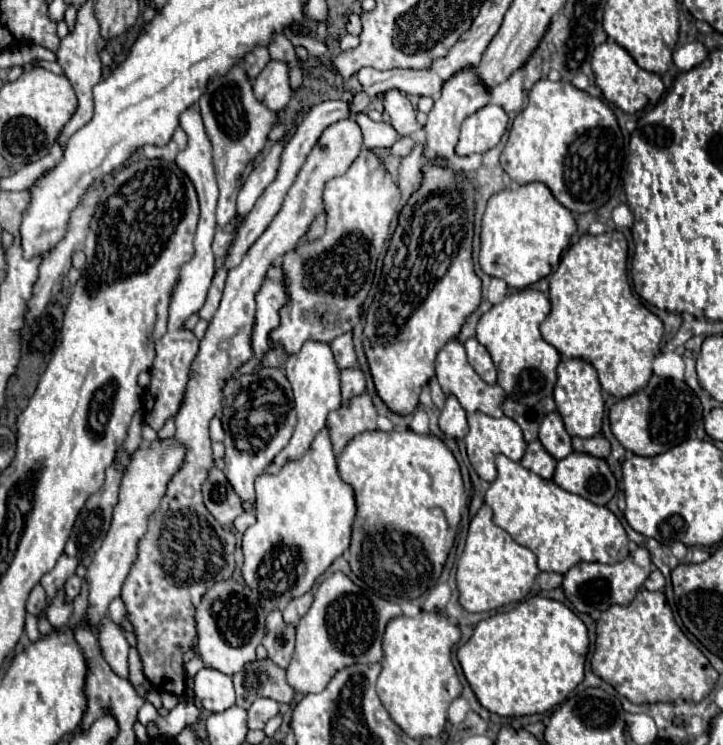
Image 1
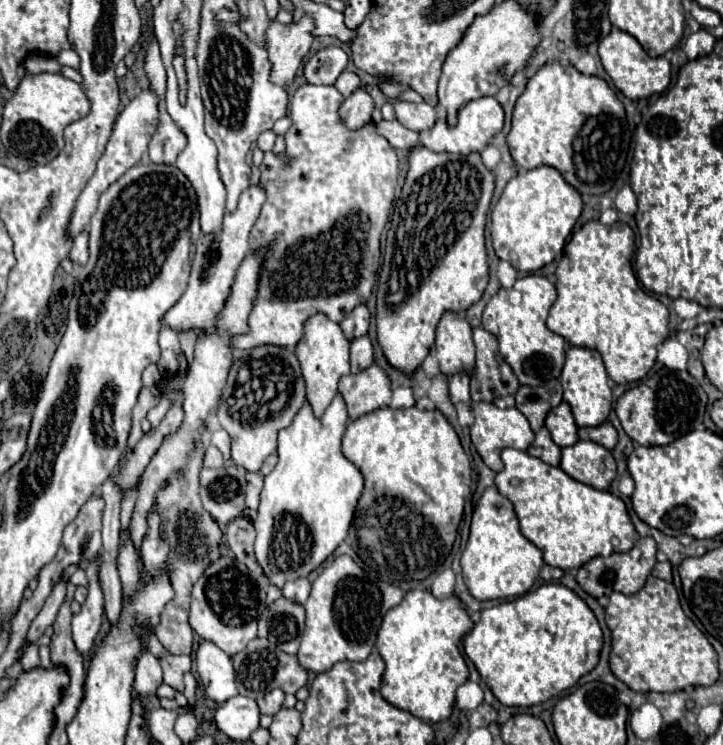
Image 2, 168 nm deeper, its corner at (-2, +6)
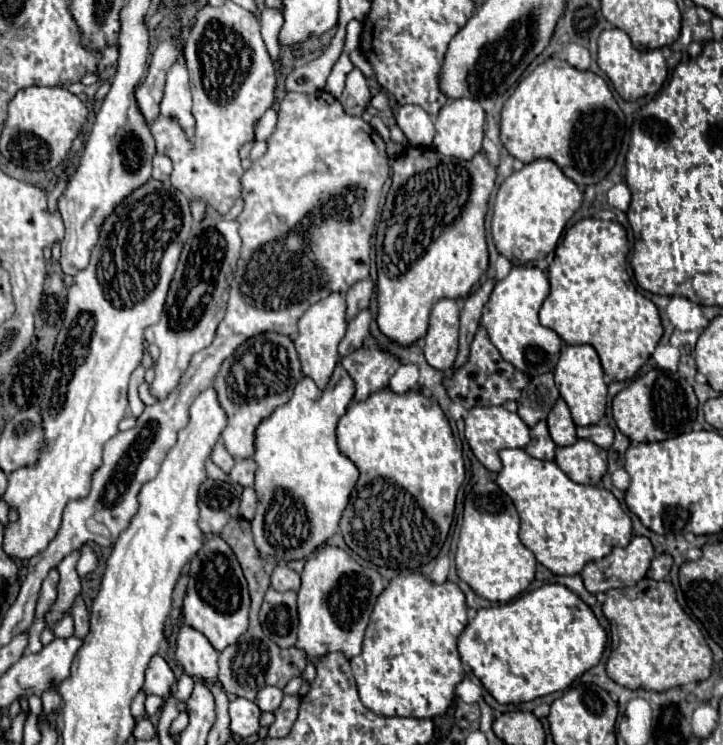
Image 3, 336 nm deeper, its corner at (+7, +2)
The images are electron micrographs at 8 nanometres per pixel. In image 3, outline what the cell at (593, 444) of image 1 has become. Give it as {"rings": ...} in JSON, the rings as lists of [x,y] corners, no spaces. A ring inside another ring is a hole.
{"rings":[[[594,424],[594,426],[580,426],[576,430],[576,436],[578,438],[584,438],[584,440],[590,440],[594,442],[596,446],[608,450],[614,442],[614,430],[610,426],[602,426],[602,424]]]}

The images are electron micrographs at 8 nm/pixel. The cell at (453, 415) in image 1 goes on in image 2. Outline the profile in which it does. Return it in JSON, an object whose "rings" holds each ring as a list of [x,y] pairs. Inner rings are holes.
{"rings":[[[467,372],[453,374],[449,378],[449,392],[451,392],[453,404],[459,404],[459,402],[469,404],[471,402],[471,398],[469,398],[469,374]]]}

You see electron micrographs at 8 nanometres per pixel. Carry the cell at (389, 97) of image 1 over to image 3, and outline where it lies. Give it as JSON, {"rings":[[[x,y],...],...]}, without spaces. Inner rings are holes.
{"rings":[[[400,106],[396,122],[412,146],[430,146],[434,138],[434,122],[426,110],[420,106]]]}

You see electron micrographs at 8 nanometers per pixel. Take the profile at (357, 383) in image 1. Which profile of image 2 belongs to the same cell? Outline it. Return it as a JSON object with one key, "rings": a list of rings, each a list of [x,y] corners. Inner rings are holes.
{"rings":[[[369,336],[351,340],[351,372],[361,372],[373,362],[373,346]]]}

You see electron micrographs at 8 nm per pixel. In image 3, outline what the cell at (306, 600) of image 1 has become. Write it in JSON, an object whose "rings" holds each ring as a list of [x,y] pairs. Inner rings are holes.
{"rings":[[[276,566],[274,574],[272,574],[272,588],[278,592],[286,592],[286,590],[298,592],[300,576],[294,570],[290,570],[288,566]]]}

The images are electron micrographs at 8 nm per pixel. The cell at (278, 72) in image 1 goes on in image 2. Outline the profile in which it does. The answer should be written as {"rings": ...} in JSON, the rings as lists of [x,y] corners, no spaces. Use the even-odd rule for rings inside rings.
{"rings":[[[303,16],[299,22],[281,24],[277,20],[269,20],[267,28],[267,50],[269,60],[273,64],[271,80],[279,86],[289,86],[293,82],[295,70],[311,48],[315,22],[311,16]]]}

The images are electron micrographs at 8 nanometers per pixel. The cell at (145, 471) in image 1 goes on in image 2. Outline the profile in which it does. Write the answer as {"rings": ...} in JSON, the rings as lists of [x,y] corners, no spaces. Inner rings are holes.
{"rings":[[[99,560],[87,566],[85,572],[89,578],[89,596],[81,606],[81,612],[73,616],[73,642],[77,646],[77,652],[81,652],[83,656],[87,656],[93,648],[103,622],[103,592],[97,582],[97,568]]]}

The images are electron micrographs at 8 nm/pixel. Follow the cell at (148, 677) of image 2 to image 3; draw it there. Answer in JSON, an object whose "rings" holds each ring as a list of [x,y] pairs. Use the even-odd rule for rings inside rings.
{"rings":[[[140,690],[136,694],[136,698],[132,700],[132,716],[138,720],[138,718],[144,718],[146,712],[144,712],[144,700],[146,700],[146,692]]]}

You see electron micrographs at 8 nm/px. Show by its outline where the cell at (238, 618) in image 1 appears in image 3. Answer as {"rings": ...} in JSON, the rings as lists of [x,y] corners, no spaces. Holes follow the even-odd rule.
{"rings":[[[214,536],[198,550],[198,554],[188,564],[188,590],[184,596],[184,624],[202,632],[210,644],[222,652],[224,648],[238,642],[238,638],[248,628],[248,612],[250,612],[250,594],[248,584],[242,574],[242,568],[236,556],[230,552],[230,546]]]}

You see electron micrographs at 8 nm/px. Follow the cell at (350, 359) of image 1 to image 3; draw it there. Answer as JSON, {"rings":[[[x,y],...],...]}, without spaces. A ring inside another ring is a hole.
{"rings":[[[362,280],[362,282],[354,284],[354,288],[350,288],[350,292],[346,292],[346,322],[354,320],[354,316],[358,312],[368,308],[372,290],[374,290],[374,284],[370,280]]]}

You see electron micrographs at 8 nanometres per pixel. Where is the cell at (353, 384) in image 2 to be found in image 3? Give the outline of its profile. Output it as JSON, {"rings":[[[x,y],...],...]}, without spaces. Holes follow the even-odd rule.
{"rings":[[[360,348],[350,356],[342,358],[342,366],[354,380],[356,384],[354,400],[360,402],[366,400],[366,396],[386,388],[390,378],[398,370],[400,362],[386,352],[380,352],[378,348],[374,352],[366,352],[364,348]]]}

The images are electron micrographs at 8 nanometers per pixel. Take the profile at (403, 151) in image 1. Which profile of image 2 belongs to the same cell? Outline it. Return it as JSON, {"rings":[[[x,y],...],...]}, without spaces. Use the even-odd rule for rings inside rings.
{"rings":[[[479,98],[467,102],[457,116],[457,124],[449,126],[445,120],[437,120],[437,124],[431,130],[421,132],[421,144],[433,152],[453,152],[453,154],[471,154],[471,152],[481,152],[485,146],[491,144],[493,136],[503,128],[503,108],[501,104],[491,98]]]}

